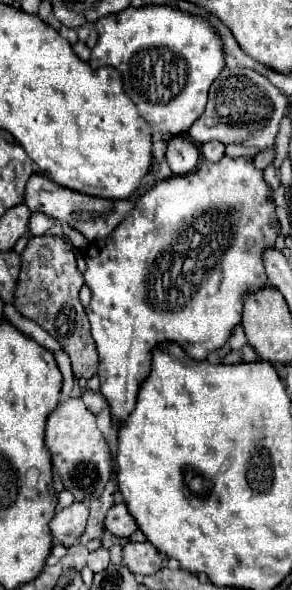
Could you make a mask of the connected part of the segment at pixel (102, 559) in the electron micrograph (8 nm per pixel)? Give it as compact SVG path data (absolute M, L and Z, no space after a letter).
M97 548L95 552L89 554L87 566L91 568L91 572L101 572L109 566L109 552L105 548Z

